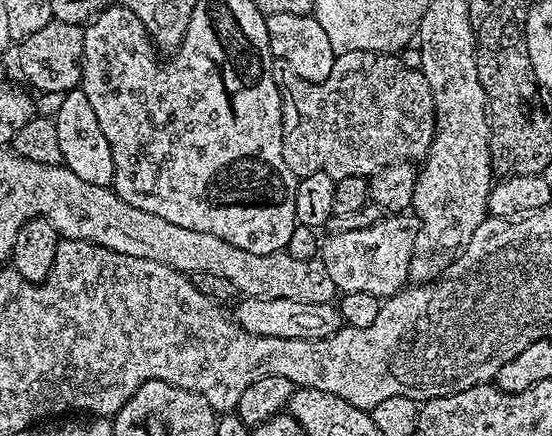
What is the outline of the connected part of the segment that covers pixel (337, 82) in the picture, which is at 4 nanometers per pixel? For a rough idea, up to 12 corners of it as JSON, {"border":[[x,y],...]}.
{"border":[[375,51],[323,82],[275,61],[282,151],[299,178],[422,160],[421,69]]}

